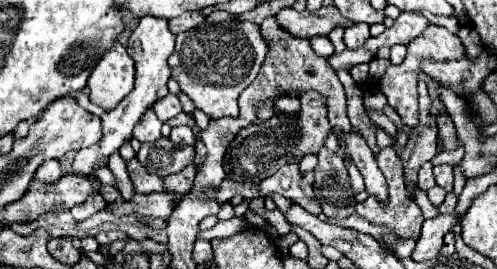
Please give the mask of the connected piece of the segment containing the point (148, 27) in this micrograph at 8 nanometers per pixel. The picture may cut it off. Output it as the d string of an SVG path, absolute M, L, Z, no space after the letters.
M144 16L138 24L138 28L132 32L130 40L128 40L128 54L132 56L132 60L136 62L136 86L134 90L110 112L102 114L102 138L100 142L78 150L72 170L76 174L88 176L92 174L92 170L96 166L104 166L108 164L108 156L112 152L116 152L126 140L132 138L132 128L136 126L136 122L142 118L142 114L162 96L168 94L168 80L170 80L170 66L168 66L168 58L174 50L174 40L176 36L170 32L168 28L168 20L166 18L156 18L156 16Z

